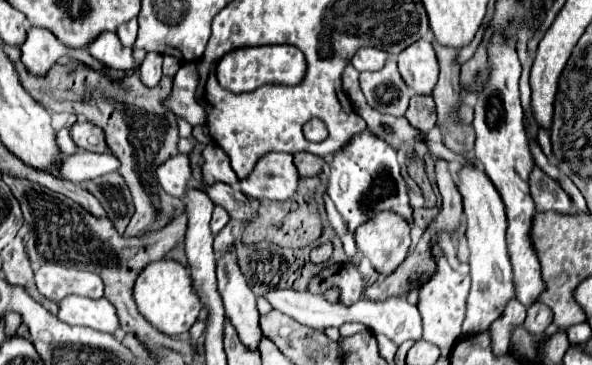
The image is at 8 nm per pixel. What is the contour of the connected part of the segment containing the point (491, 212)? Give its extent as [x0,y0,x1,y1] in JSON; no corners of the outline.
[457,167,515,335]

